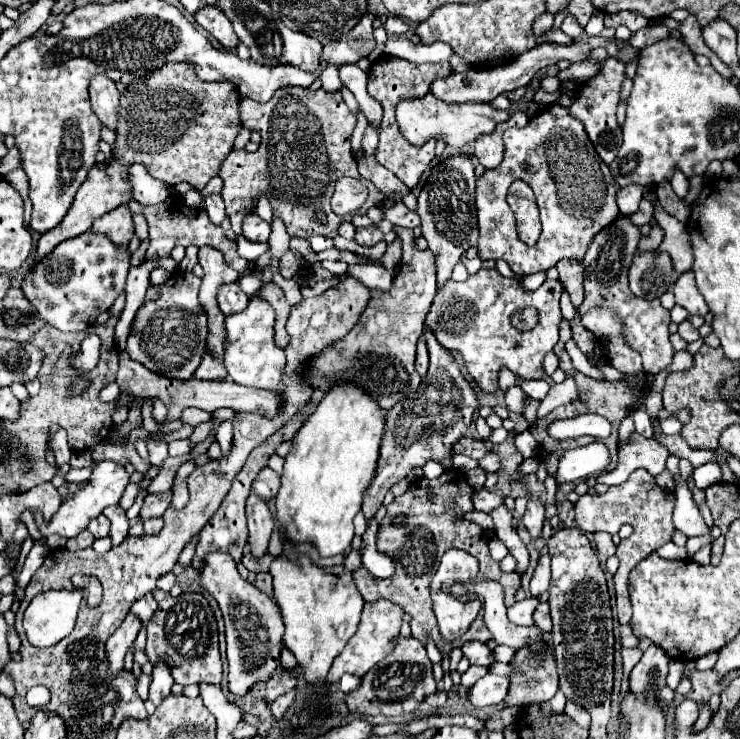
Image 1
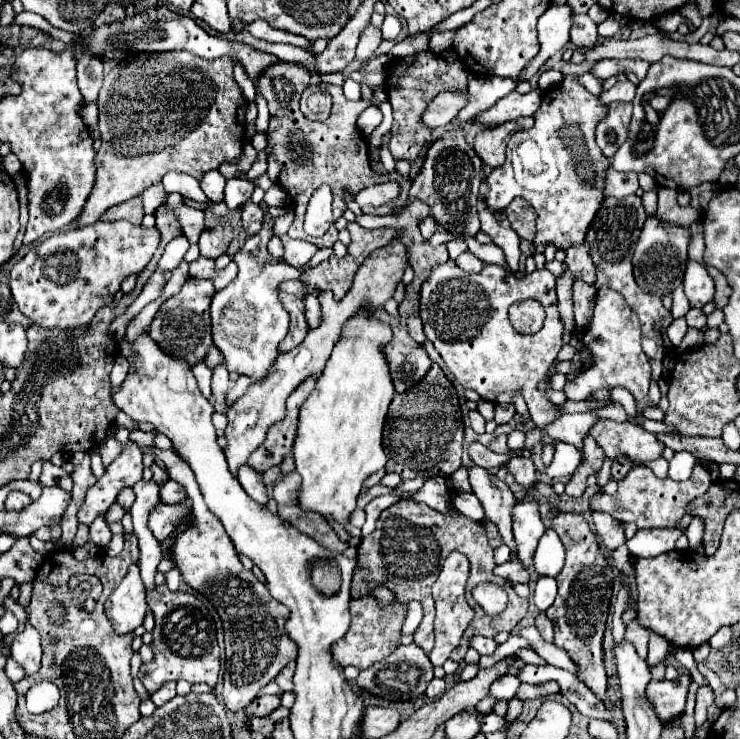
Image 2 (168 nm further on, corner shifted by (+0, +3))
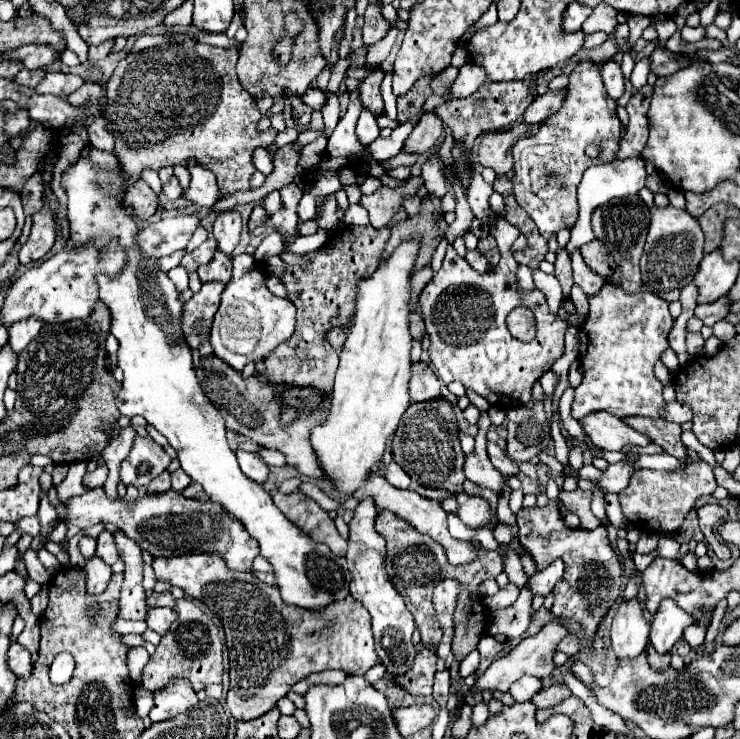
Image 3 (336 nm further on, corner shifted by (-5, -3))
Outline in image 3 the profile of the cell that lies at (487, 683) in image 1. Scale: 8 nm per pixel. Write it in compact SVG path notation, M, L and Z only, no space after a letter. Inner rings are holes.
M522 677L516 683L512 683L510 695L516 703L524 703L524 701L532 699L532 695L536 691L540 691L540 687L542 687L542 681L538 677Z

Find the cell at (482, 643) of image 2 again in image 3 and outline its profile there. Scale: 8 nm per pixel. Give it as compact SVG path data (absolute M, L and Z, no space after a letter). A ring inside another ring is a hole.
M484 635L478 643L478 651L482 657L488 657L488 659L494 659L502 653L502 643L498 643L492 635Z

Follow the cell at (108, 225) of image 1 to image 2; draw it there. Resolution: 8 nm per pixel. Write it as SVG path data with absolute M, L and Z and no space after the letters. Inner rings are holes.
M139 195L139 197L133 197L129 201L125 201L125 203L119 203L119 205L111 207L111 209L107 209L101 219L105 219L105 221L121 221L121 219L127 219L133 225L141 225L143 215L145 215L145 211L143 211L141 195Z

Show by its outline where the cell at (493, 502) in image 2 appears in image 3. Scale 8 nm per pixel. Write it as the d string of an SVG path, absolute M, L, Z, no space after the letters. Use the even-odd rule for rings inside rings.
M482 413L480 421L478 421L478 435L476 435L476 451L472 455L466 457L466 463L464 463L464 473L466 473L466 479L470 479L472 483L476 483L478 487L486 487L486 489L492 489L496 491L496 495L500 495L506 485L504 485L504 477L492 467L490 459L488 459L488 453L486 453L486 433L490 429L490 419L488 419L488 413Z

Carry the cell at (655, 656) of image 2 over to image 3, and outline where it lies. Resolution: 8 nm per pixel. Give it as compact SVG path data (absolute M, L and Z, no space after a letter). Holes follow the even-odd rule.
M666 599L660 603L660 611L654 615L650 643L660 655L664 655L674 647L676 641L682 639L684 627L688 625L692 625L692 617L684 613L672 599Z

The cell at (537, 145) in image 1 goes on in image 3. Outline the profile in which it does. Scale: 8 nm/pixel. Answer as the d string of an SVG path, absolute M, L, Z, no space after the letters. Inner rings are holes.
M582 61L570 73L568 83L568 99L564 99L564 107L550 115L540 123L536 135L520 139L514 153L514 177L512 177L512 193L518 205L528 211L534 219L540 235L544 239L554 237L562 229L572 229L578 219L578 201L576 187L588 167L604 165L614 161L618 151L618 141L622 133L622 123L616 115L616 101L608 97L604 91L604 83L600 79L600 65ZM598 145L600 155L588 157L586 147Z

